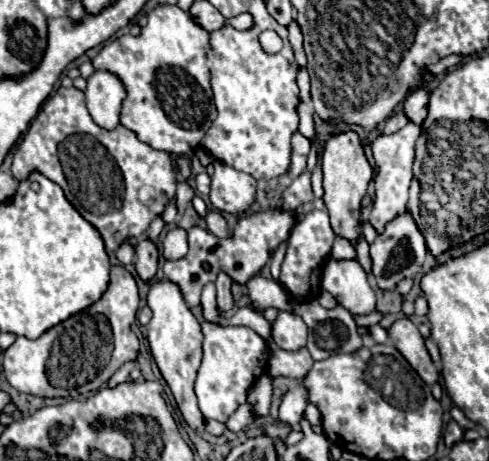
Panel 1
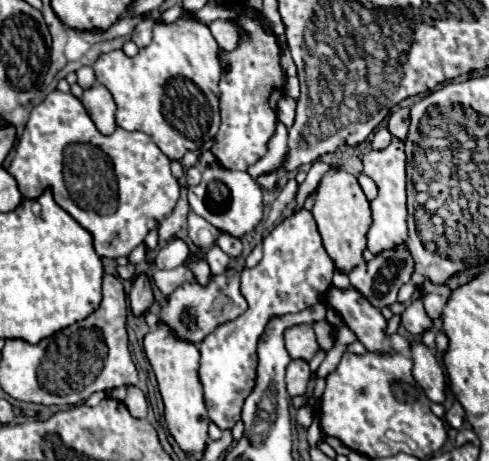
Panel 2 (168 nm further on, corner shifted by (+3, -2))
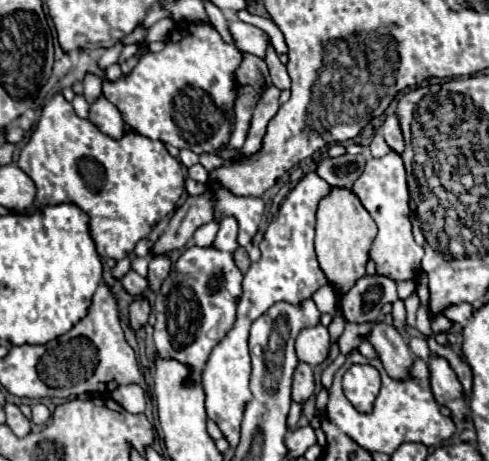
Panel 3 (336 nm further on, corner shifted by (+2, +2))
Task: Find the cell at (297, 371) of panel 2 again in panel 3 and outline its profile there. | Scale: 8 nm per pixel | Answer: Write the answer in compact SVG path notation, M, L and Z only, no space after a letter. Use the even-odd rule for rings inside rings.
M300 362L294 372L294 382L292 382L292 400L296 402L306 402L312 392L314 392L314 374L312 368L306 362Z

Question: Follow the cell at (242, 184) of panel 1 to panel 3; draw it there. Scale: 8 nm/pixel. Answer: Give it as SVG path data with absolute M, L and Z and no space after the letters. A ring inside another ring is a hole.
M186 178L186 190L190 196L202 196L212 194L214 200L214 220L220 222L226 216L232 216L238 220L238 244L246 246L254 234L258 232L258 224L264 214L264 202L262 198L252 196L234 196L228 188L210 182L210 186L204 182L196 182Z

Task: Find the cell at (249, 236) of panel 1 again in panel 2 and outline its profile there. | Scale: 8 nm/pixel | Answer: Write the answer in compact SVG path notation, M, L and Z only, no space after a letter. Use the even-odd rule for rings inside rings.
M185 264L173 268L173 270L155 270L153 272L153 284L161 290L163 296L169 296L169 292L173 292L173 288L177 288L183 282L193 280L193 274L187 270Z

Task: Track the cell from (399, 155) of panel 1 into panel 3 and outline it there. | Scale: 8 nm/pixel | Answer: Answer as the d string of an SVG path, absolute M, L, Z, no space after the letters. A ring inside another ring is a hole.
M388 152L382 158L368 158L362 176L352 186L354 194L362 200L364 208L370 212L378 224L378 234L370 248L370 258L376 262L378 274L384 274L392 280L412 280L420 270L420 260L424 250L414 242L410 228L410 208L408 208L408 186L406 172L398 152Z

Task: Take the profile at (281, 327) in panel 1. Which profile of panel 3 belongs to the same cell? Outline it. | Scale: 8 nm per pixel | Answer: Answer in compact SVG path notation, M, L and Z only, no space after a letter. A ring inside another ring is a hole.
M322 324L304 328L296 338L296 354L302 362L310 366L318 366L328 358L330 336Z

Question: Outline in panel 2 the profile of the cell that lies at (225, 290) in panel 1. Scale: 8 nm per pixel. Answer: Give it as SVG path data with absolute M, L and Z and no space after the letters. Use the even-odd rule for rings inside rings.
M215 244L209 252L207 252L207 262L211 266L211 274L221 274L227 270L227 264L229 264L229 256Z

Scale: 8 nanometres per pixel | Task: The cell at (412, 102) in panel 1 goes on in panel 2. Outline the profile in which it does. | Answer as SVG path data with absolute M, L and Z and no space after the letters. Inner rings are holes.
M397 108L395 112L391 112L387 130L403 142L407 136L407 130L409 130L409 108Z

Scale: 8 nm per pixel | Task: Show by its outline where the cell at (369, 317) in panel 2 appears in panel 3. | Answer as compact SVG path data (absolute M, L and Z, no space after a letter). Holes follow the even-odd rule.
M374 322L368 340L372 342L380 362L392 378L400 380L408 376L408 370L414 362L414 354L394 326L386 322Z

